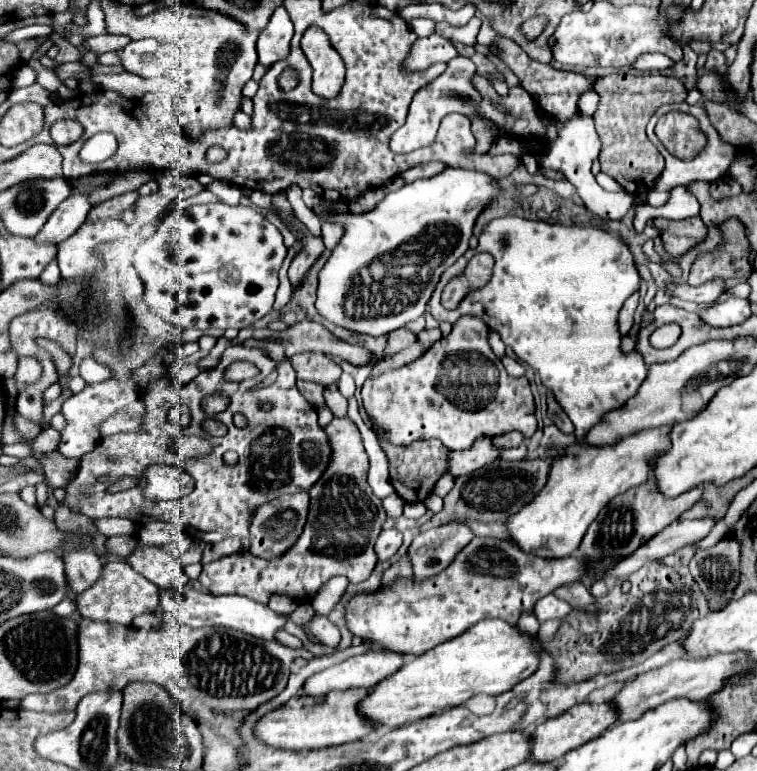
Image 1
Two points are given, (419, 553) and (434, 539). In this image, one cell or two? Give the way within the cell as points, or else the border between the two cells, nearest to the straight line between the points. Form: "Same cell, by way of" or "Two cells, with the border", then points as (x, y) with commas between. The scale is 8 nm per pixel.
Same cell, by way of (428, 547)

